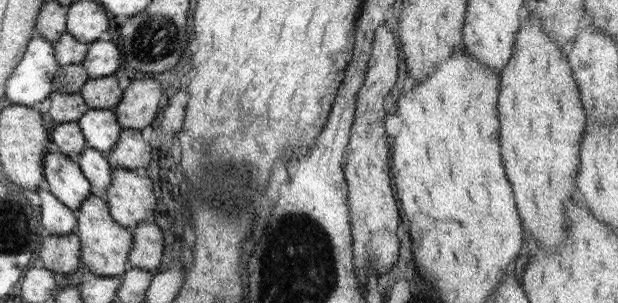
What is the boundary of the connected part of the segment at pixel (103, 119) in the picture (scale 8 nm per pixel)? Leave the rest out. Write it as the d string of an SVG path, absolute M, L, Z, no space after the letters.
M88 108L77 121L88 147L107 155L116 146L123 127L113 110Z

